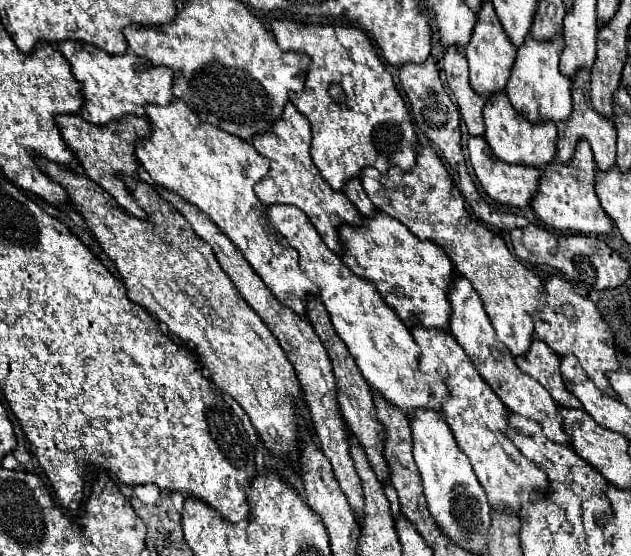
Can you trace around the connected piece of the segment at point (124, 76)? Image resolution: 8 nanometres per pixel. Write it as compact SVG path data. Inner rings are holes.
M74 40L58 42L56 48L66 56L76 82L80 82L82 86L80 90L84 96L84 104L80 108L80 116L92 124L102 126L108 124L110 120L120 120L126 114L146 116L144 114L146 104L164 106L174 98L172 96L174 72L164 66L154 66L142 56L128 54L128 52L120 56L116 54L112 56L92 44L74 42Z

